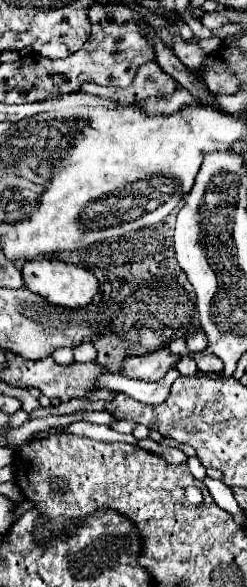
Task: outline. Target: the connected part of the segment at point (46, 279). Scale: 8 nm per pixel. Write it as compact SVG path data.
M46 258L30 260L22 268L22 276L24 276L26 288L30 288L34 294L44 296L50 304L64 306L64 308L84 308L92 302L94 294L98 292L98 280L92 272L60 260L46 260Z

